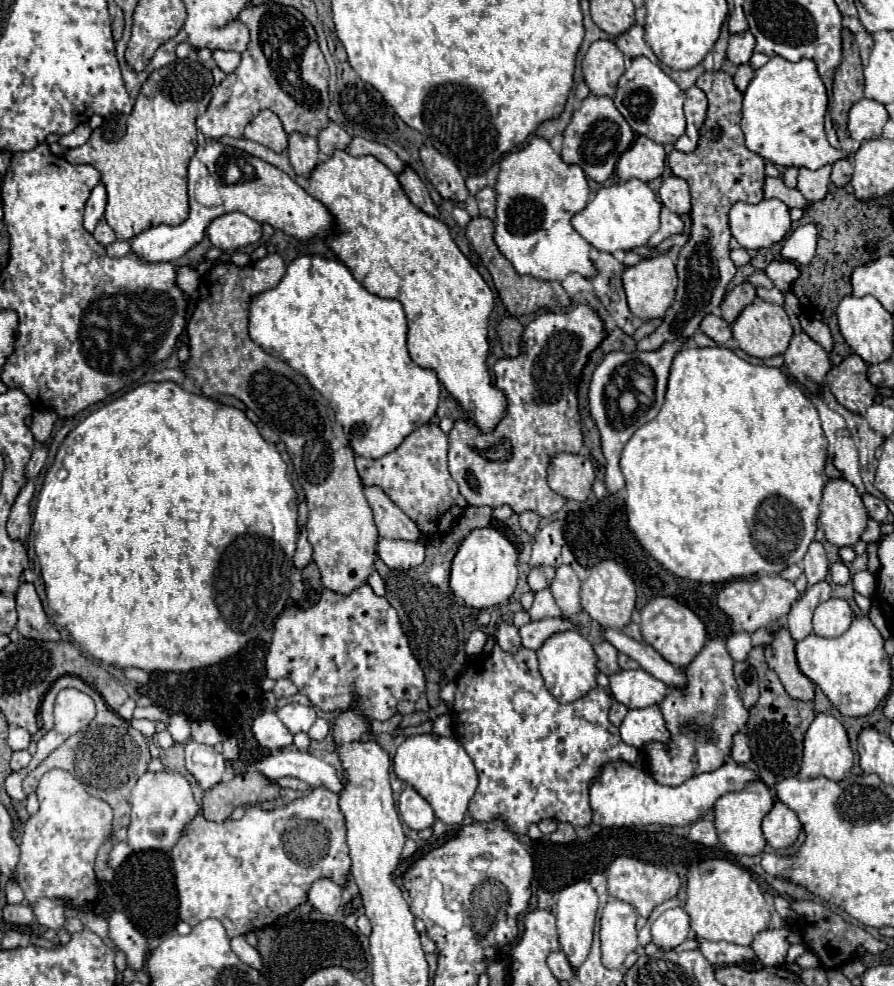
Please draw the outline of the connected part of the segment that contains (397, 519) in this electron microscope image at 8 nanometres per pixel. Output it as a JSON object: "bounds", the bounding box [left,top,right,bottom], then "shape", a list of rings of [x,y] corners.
{"bounds":[364,486,424,542],"shape":[[[374,486],[364,488],[364,494],[374,512],[378,534],[382,538],[396,538],[396,540],[410,540],[410,542],[418,542],[424,538],[418,526],[380,488]]]}

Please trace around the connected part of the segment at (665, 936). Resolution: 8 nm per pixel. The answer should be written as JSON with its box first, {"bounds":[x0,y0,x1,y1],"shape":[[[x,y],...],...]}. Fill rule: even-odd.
{"bounds":[652,908,690,950],"shape":[[[670,908],[652,922],[652,942],[662,950],[680,946],[690,936],[690,918],[682,908]]]}

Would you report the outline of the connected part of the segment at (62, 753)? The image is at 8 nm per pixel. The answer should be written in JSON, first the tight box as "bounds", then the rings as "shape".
{"bounds":[24,676,148,830],"shape":[[[62,676],[58,678],[52,688],[48,690],[48,694],[42,700],[40,706],[40,718],[42,718],[42,728],[50,730],[52,728],[52,706],[54,706],[54,698],[62,688],[78,688],[82,692],[86,692],[88,696],[92,696],[92,700],[96,702],[96,718],[78,734],[70,736],[62,746],[58,746],[36,770],[32,770],[26,778],[24,778],[24,794],[30,796],[36,792],[36,786],[40,782],[40,778],[52,770],[52,768],[64,768],[66,772],[70,772],[76,780],[80,780],[84,786],[88,786],[86,790],[96,796],[102,798],[104,802],[108,802],[114,810],[114,822],[112,822],[112,830],[118,830],[122,826],[128,826],[130,822],[130,790],[136,786],[138,778],[146,772],[148,768],[148,742],[146,736],[142,732],[138,732],[136,728],[130,726],[130,722],[122,720],[114,710],[110,710],[104,702],[104,698],[92,688],[88,686],[84,680],[80,680],[78,676]]]}

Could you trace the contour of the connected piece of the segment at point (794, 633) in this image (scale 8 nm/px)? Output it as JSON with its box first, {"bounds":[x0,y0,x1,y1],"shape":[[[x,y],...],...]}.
{"bounds":[786,582,830,642],"shape":[[[818,582],[814,586],[808,586],[806,592],[800,596],[800,600],[792,606],[786,618],[786,628],[796,642],[812,634],[812,614],[816,606],[828,598],[830,598],[830,584]]]}

